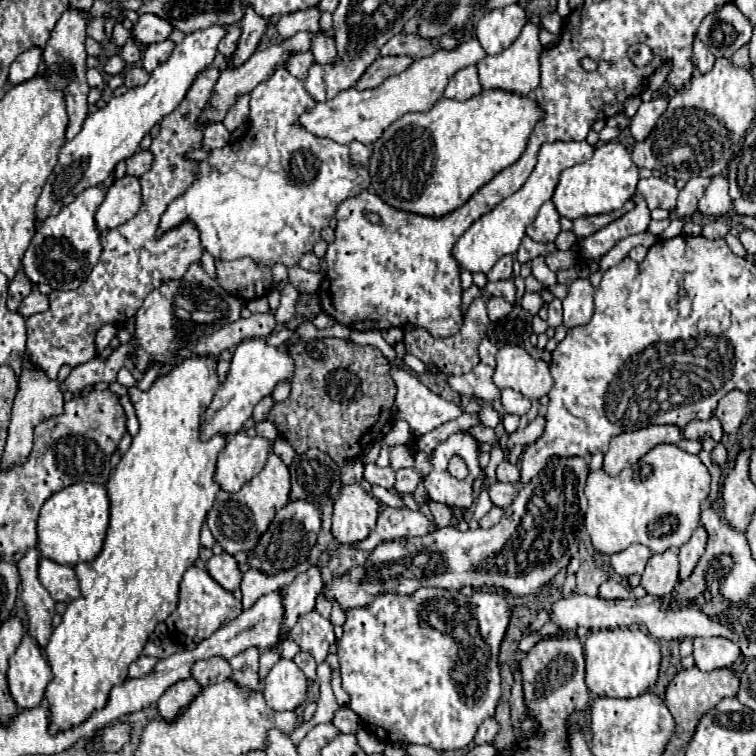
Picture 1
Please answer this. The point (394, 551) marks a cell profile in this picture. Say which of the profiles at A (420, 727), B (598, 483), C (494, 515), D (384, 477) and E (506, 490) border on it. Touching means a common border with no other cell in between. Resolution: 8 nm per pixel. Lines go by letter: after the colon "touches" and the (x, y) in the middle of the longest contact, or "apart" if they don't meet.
A: touches (403, 594)
B: touches (585, 497)
C: touches (496, 523)
D: apart
E: touches (513, 499)

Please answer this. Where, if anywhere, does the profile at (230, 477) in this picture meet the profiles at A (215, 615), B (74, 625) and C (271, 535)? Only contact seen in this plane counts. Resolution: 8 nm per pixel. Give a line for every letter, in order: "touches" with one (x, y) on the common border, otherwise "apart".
A: apart
B: touches (215, 464)
C: apart

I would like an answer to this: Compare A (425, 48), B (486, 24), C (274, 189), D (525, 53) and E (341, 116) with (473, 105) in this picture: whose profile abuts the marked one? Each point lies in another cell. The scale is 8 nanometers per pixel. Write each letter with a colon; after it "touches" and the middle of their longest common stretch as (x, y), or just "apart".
A: apart
B: apart
C: touches (369, 176)
D: touches (508, 90)
E: touches (401, 117)

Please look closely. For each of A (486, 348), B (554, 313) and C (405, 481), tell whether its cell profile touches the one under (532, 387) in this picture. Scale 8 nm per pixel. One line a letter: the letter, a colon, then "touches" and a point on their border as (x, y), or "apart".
A: touches (495, 356)
B: apart
C: apart

